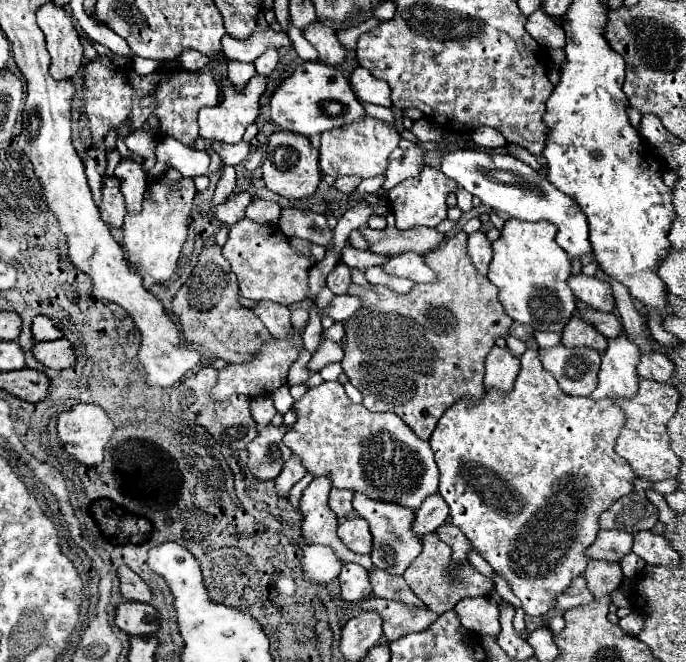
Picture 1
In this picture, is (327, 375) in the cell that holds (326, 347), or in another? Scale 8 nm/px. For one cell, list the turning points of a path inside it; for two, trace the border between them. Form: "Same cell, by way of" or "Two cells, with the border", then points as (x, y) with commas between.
Two cells, with the border (319, 373), (327, 364), (332, 364), (333, 362), (341, 361)

